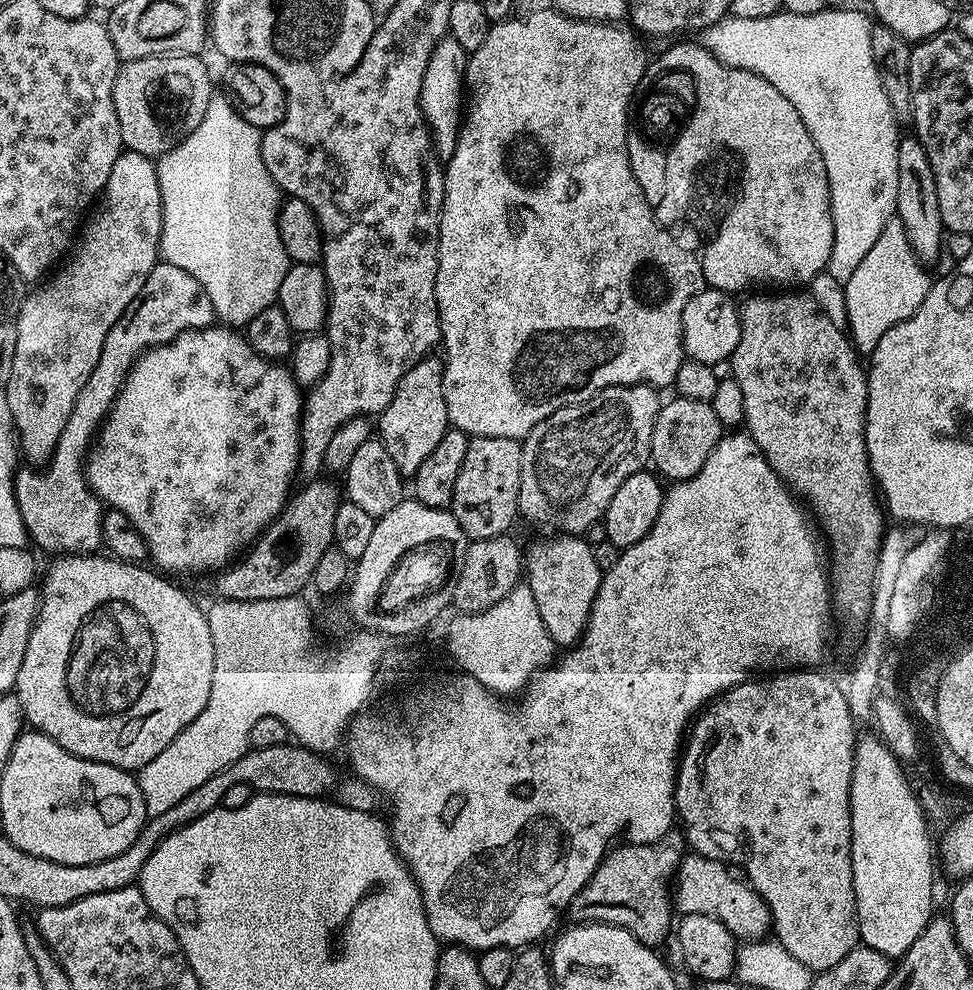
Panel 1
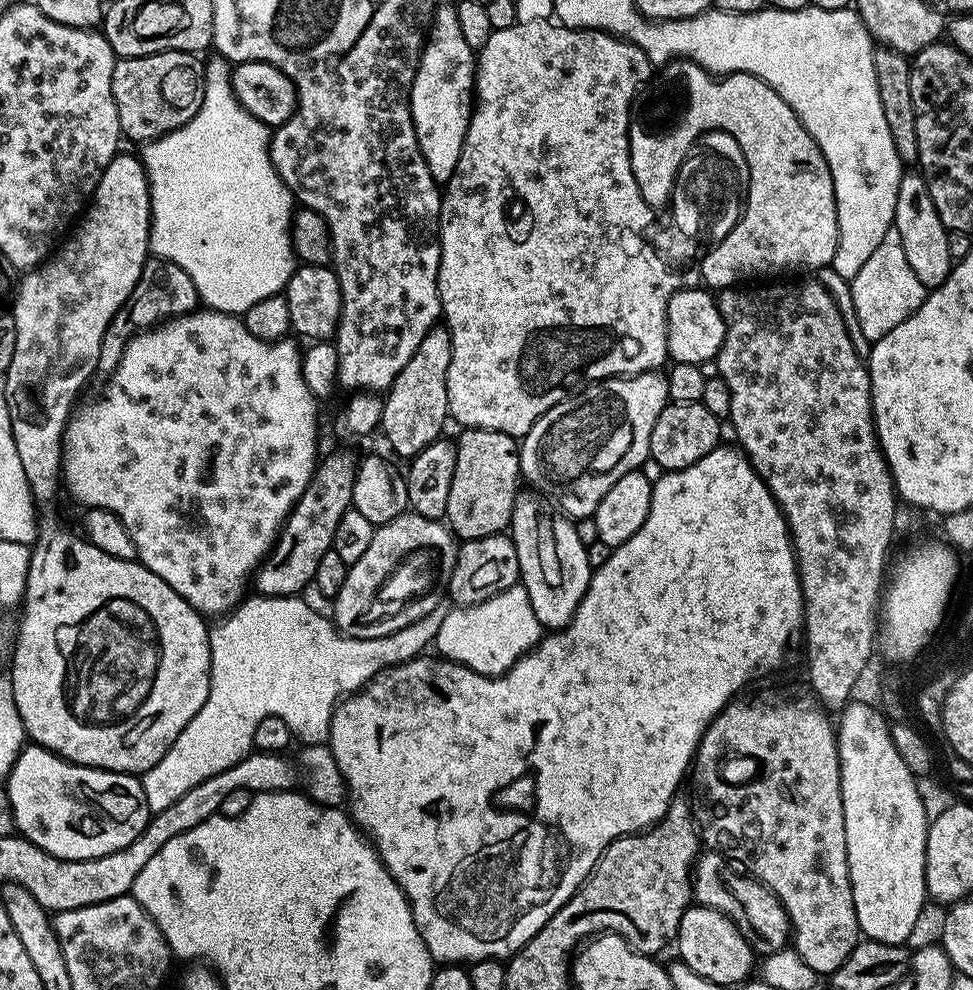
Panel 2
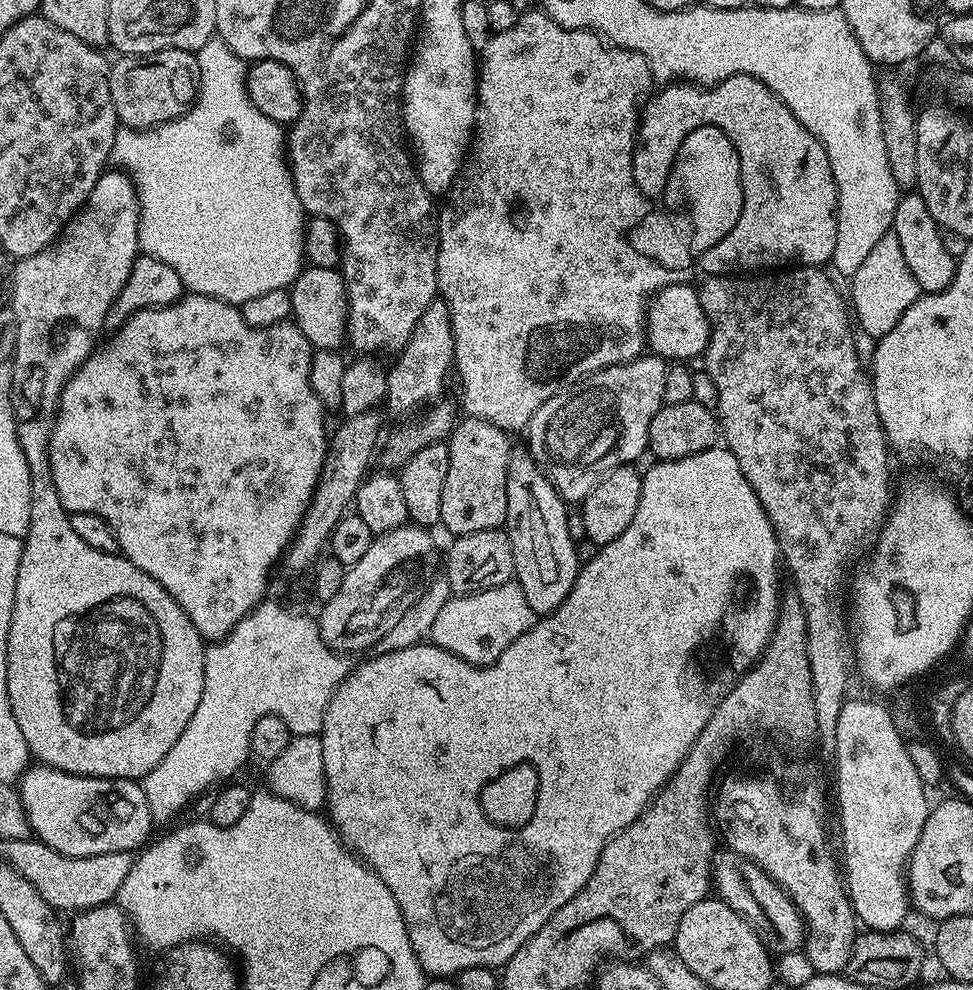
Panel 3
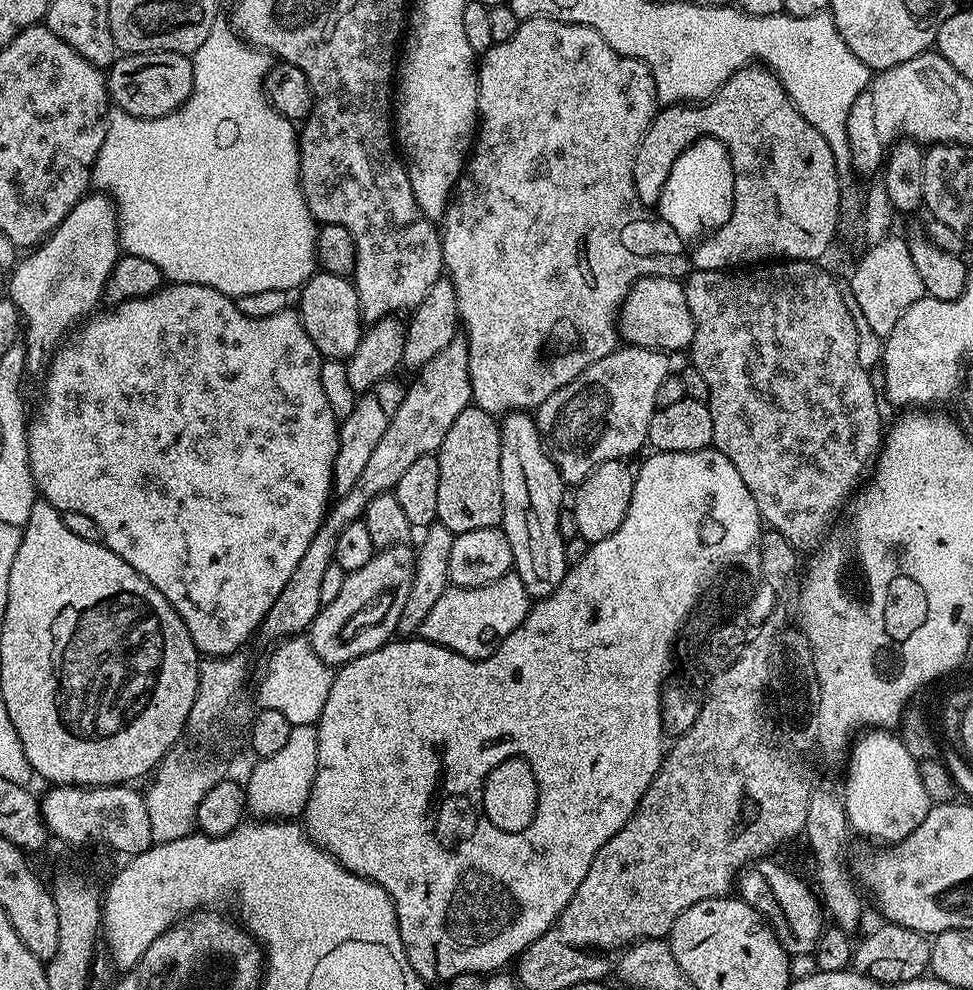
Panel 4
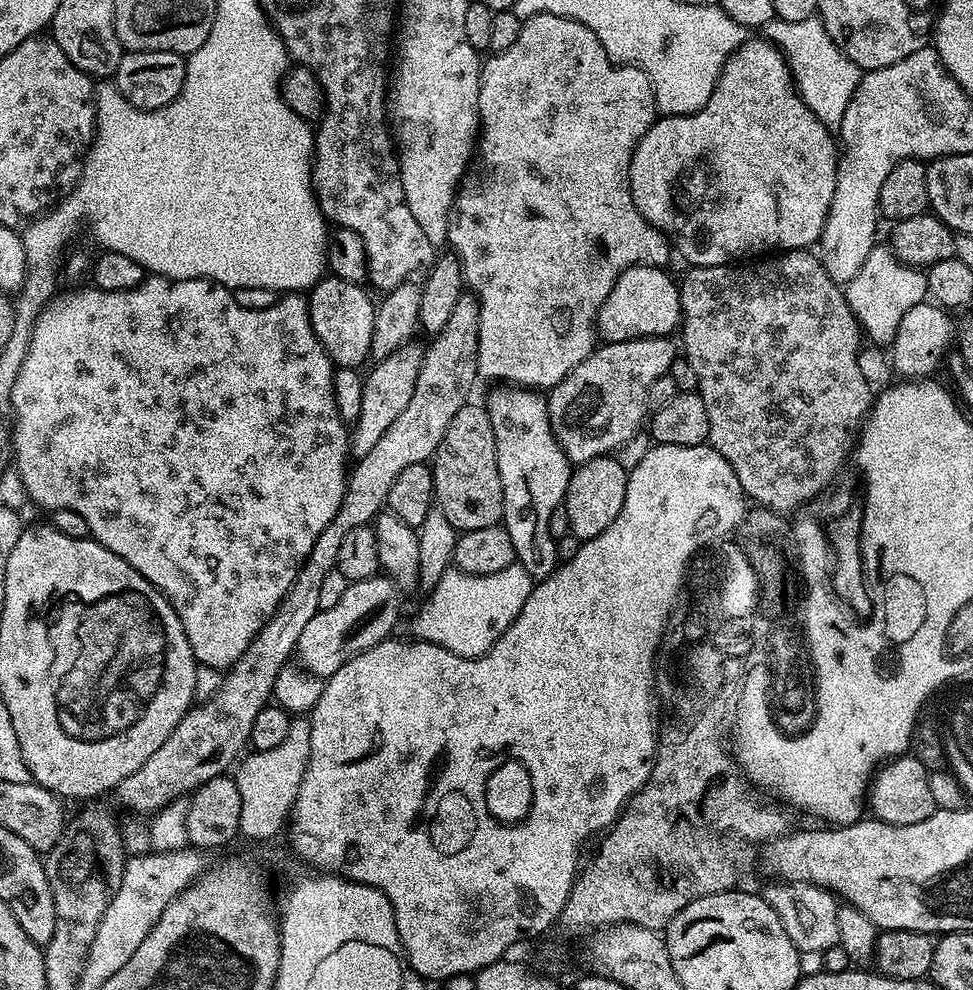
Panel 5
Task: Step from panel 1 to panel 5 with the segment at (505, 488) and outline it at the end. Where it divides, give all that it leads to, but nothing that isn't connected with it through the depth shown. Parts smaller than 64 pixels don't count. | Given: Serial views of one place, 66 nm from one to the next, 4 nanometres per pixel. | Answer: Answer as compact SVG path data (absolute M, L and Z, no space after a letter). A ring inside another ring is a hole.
M469 402L462 406L462 410L458 410L458 414L454 414L454 419L450 422L450 426L446 426L446 434L442 434L442 442L438 446L435 456L430 461L432 477L434 478L434 490L436 491L435 507L442 510L442 514L446 514L446 518L450 522L450 526L454 526L457 533L469 532L470 530L482 530L486 526L494 526L500 524L504 519L504 491L502 490L502 478L498 474L498 450L494 446L494 426L490 426L490 414L487 407L483 403Z

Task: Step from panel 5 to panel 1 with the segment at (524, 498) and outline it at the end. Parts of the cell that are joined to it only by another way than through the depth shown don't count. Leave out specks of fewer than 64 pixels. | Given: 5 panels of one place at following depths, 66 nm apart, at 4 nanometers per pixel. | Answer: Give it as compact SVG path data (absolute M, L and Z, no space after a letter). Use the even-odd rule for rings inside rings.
M556 534L553 540L532 544L526 548L526 582L534 594L542 626L557 646L571 646L580 640L594 598L600 589L602 571L595 561L593 547L576 534Z

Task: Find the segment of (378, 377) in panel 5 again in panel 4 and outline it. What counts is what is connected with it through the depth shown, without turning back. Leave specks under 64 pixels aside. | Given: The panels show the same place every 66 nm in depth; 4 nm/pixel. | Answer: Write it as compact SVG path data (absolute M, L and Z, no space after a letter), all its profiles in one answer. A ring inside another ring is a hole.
M389 378L370 386L370 390L359 393L354 410L350 410L350 418L339 421L340 437L338 438L338 454L334 458L332 486L337 493L343 494L358 482L367 460L378 446L382 434L386 434L390 422L394 422L394 414L398 414L398 406L404 401L405 385L399 384L396 378Z

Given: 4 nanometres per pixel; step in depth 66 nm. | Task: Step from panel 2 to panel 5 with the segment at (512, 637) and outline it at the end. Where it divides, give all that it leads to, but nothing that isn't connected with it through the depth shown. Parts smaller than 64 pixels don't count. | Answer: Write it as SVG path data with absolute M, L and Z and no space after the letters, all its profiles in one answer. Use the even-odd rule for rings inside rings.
M513 562L506 566L506 570L498 570L498 574L482 574L471 576L461 572L459 568L452 566L442 578L427 593L428 601L416 612L412 620L411 635L418 640L424 640L427 644L442 646L454 654L464 657L466 660L473 660L475 656L485 656L498 642L498 638L518 618L526 598L530 598L534 587L534 581L528 571L519 562Z

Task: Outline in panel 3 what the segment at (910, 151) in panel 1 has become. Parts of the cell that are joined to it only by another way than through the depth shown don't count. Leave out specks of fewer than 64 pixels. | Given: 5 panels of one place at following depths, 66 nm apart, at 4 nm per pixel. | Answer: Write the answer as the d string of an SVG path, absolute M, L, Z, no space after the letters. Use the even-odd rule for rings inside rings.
M908 190L901 195L891 232L898 238L898 246L902 246L902 258L906 258L906 266L910 274L914 274L914 282L918 282L921 293L946 291L956 273L957 257L946 250L945 233L934 222L919 192Z

